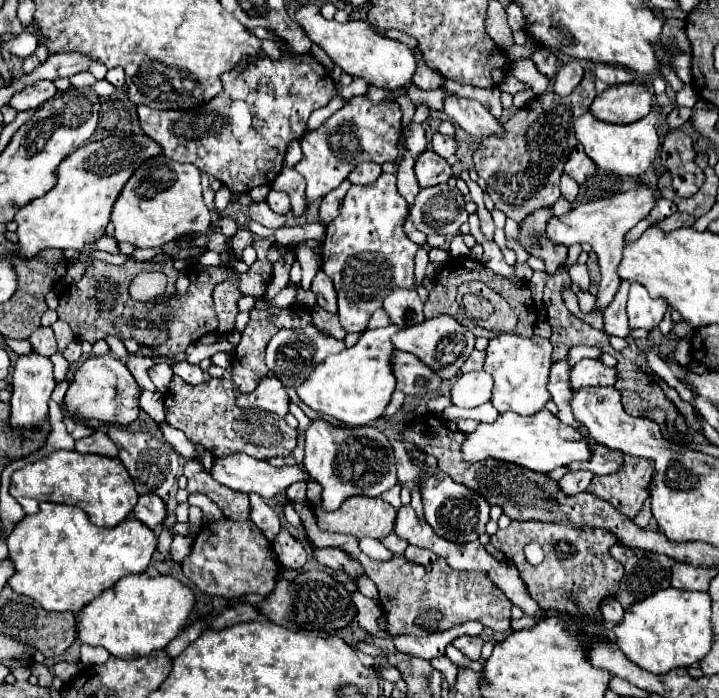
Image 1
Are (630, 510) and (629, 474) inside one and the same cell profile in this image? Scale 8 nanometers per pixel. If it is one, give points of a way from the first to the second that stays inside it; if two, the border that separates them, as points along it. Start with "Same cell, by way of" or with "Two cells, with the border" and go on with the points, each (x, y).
Same cell, by way of (630, 493)

